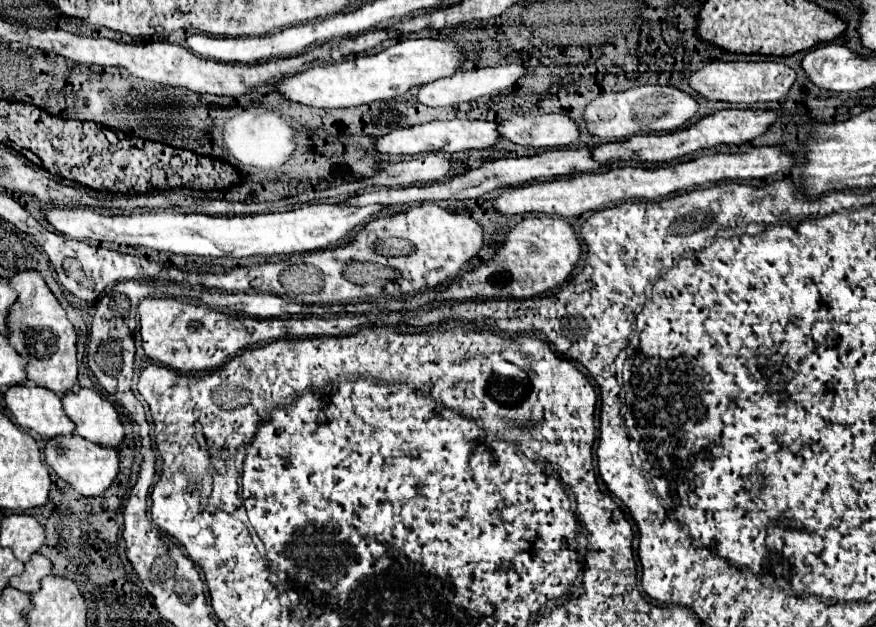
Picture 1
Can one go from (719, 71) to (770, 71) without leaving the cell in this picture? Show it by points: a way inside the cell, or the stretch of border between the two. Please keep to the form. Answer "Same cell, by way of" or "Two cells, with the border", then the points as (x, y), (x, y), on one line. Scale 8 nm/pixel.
Same cell, by way of (744, 79)

